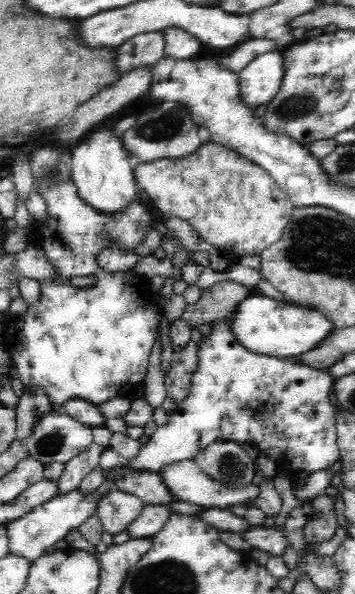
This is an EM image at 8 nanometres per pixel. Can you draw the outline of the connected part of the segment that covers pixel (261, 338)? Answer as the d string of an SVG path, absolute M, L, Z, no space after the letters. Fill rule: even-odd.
M255 292L237 303L230 315L230 327L236 342L246 350L276 358L294 357L316 349L318 343L332 331L332 322L314 308L274 300Z

